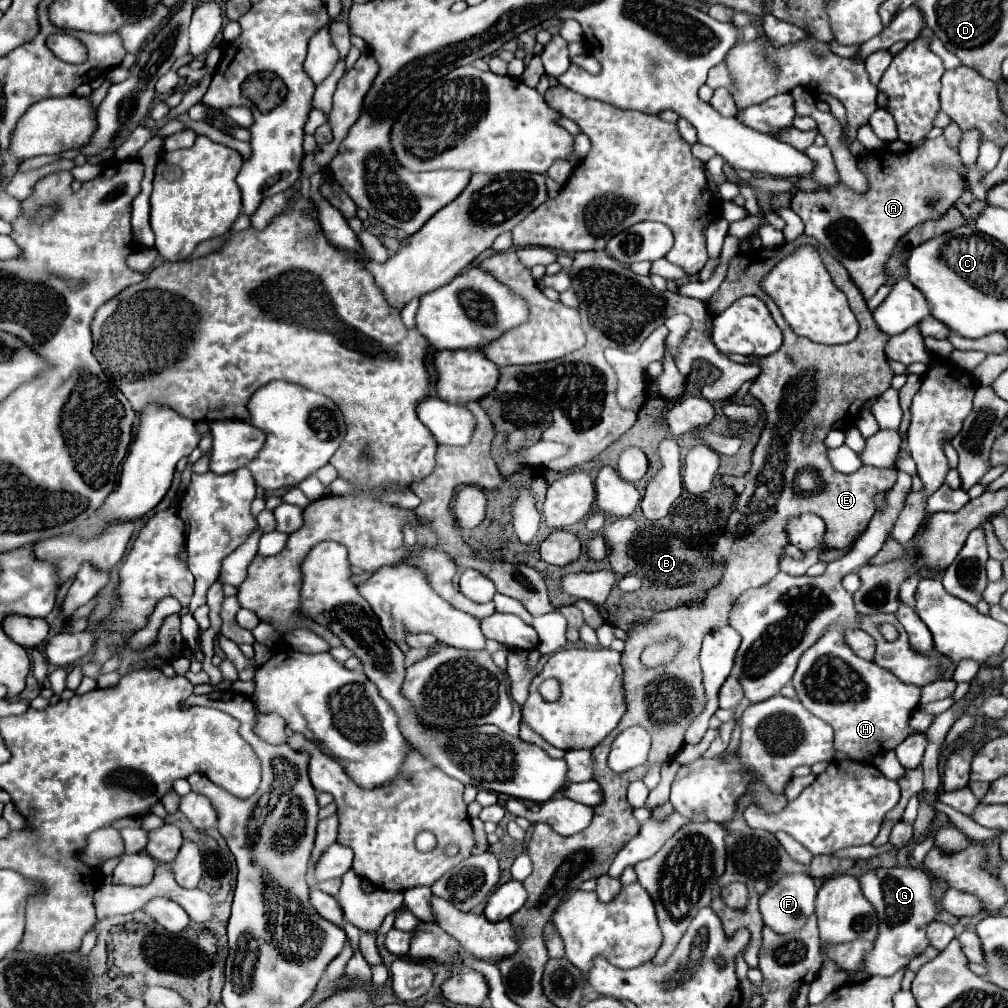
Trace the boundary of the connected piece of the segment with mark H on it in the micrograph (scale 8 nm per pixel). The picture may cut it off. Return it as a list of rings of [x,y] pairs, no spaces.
[[[838,628],[826,632],[798,660],[792,684],[798,700],[834,730],[834,748],[854,760],[870,760],[882,750],[894,750],[914,732],[908,726],[912,710],[918,706],[920,688],[902,684],[894,674],[874,662],[858,658],[838,634]]]

